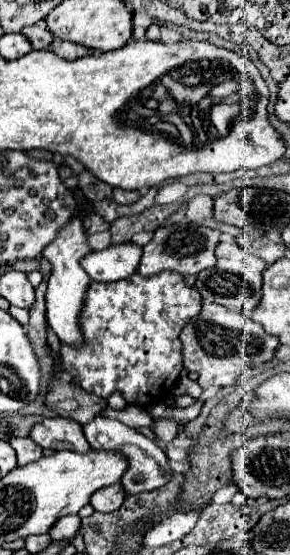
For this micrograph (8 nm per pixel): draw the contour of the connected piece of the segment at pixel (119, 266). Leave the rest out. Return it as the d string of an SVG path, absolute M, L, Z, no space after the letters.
M121 243L103 251L91 251L81 261L81 267L93 281L121 281L137 273L139 261L141 247L133 243Z

